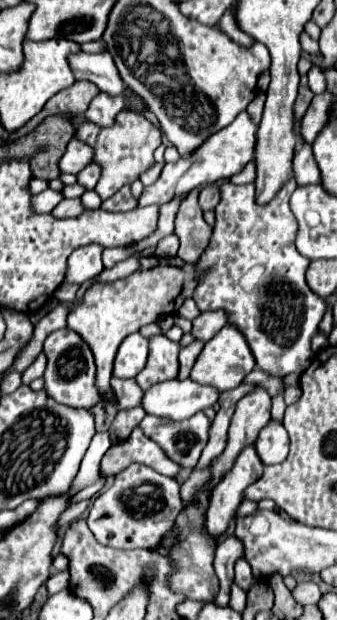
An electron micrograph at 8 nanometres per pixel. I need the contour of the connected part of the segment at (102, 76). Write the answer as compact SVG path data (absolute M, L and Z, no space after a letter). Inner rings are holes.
M104 51L104 53L72 53L72 57L68 57L70 69L74 73L74 79L86 79L98 85L100 91L106 91L110 95L120 95L124 89L124 83L118 75L118 69L112 61L112 57Z

